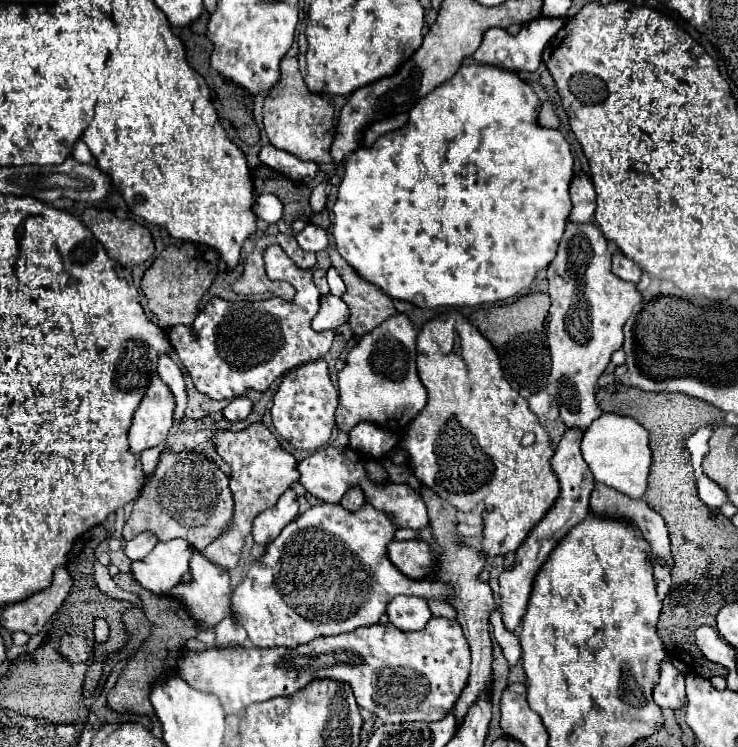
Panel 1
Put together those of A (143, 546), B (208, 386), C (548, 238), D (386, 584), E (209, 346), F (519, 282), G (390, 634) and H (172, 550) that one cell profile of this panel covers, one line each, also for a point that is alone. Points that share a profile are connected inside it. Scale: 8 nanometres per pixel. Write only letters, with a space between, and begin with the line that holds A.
A
B E
C F
D
G
H

